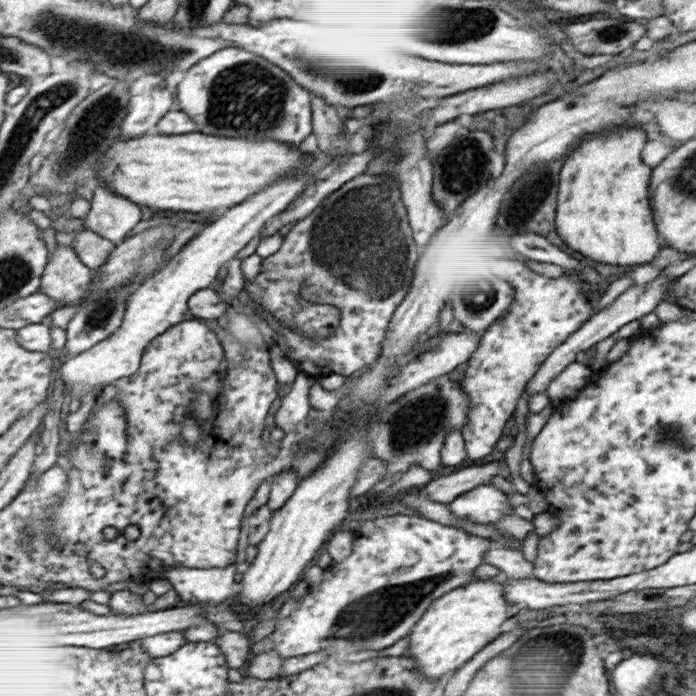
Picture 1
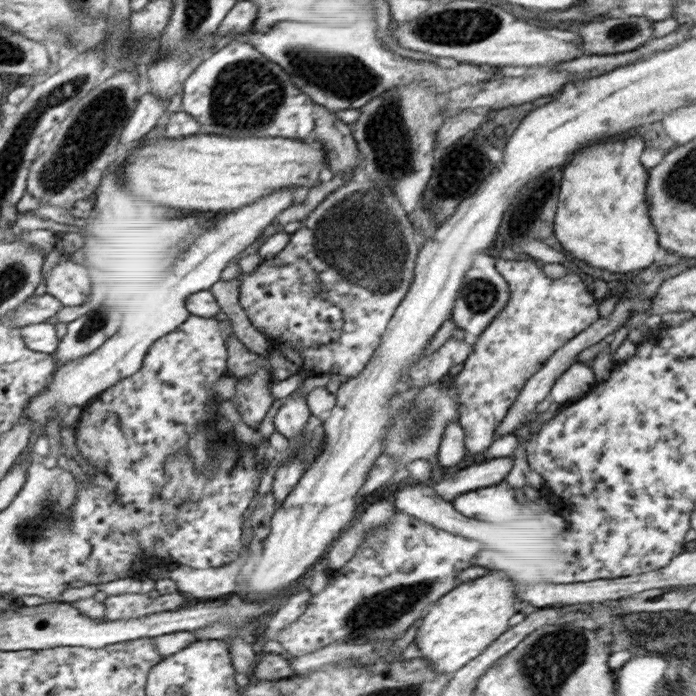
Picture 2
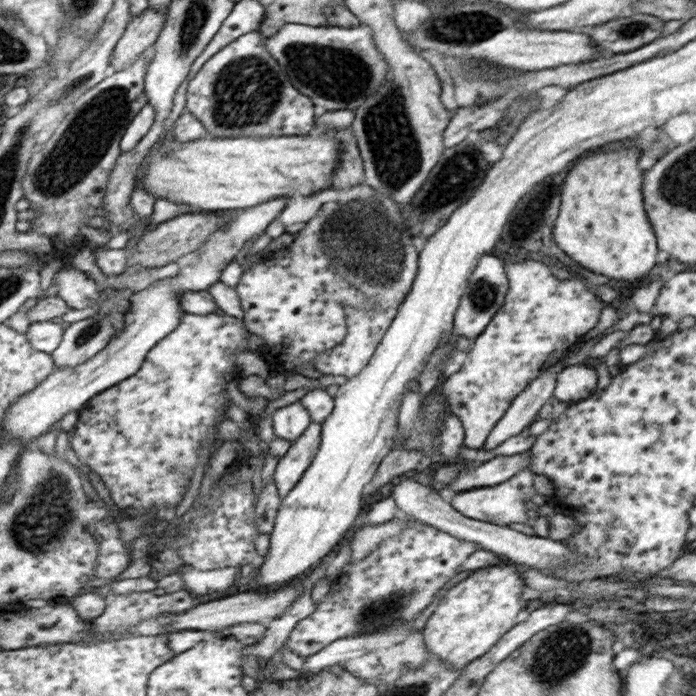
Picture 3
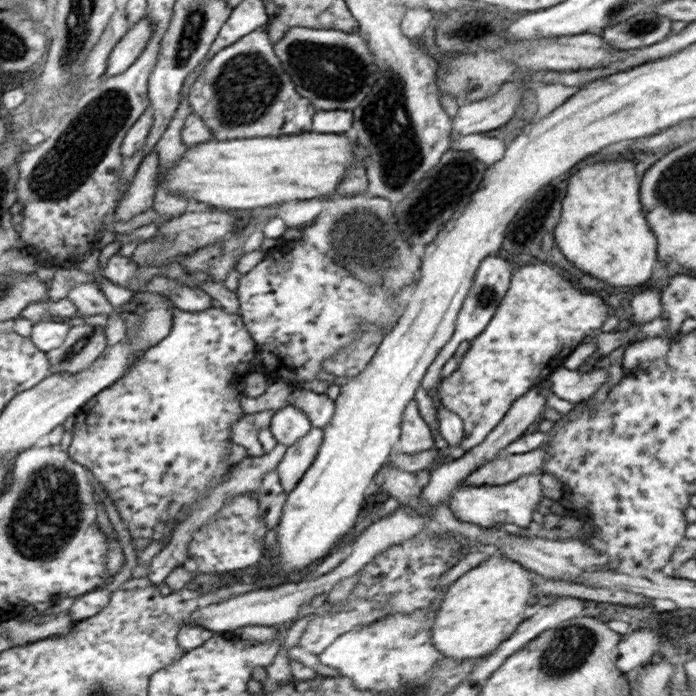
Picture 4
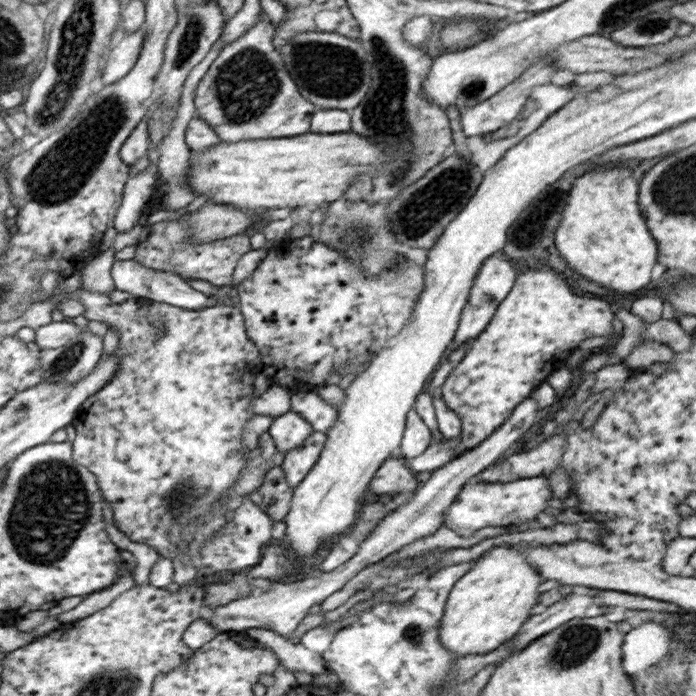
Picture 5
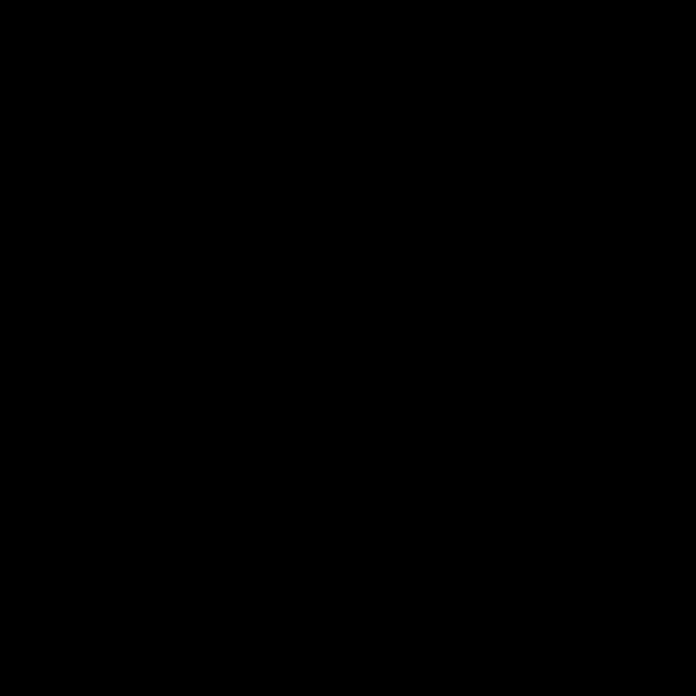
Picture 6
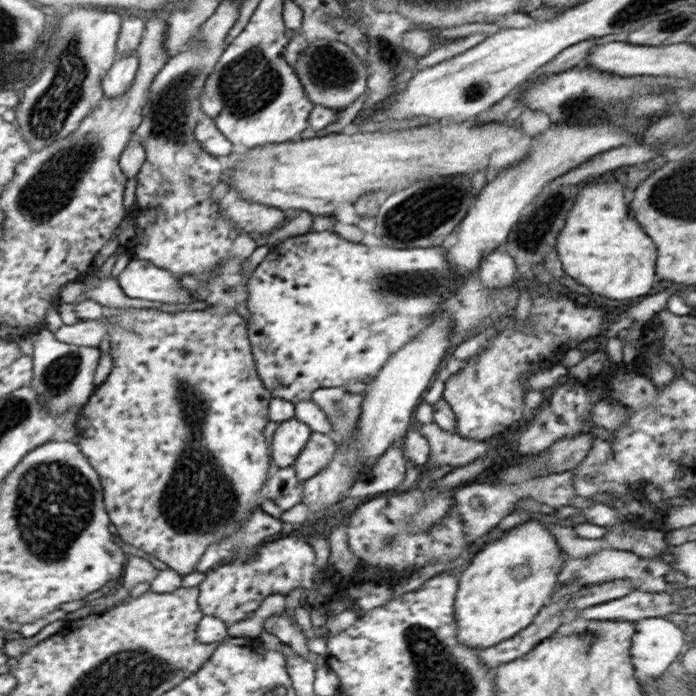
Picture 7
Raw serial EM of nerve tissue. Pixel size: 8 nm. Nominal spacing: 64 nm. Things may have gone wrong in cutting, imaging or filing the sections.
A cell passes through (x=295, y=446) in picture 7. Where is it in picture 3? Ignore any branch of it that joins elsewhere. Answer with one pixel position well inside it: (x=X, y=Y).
(x=290, y=422)

